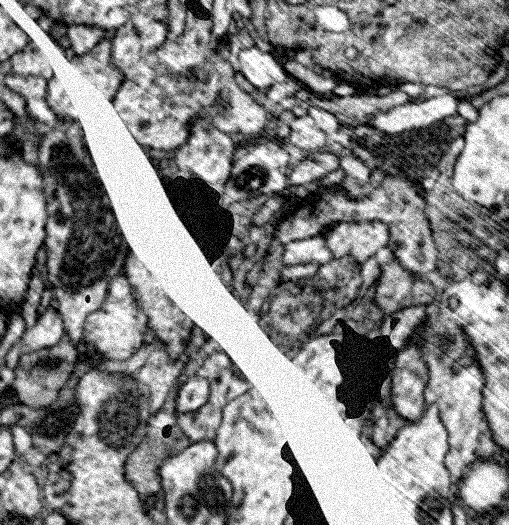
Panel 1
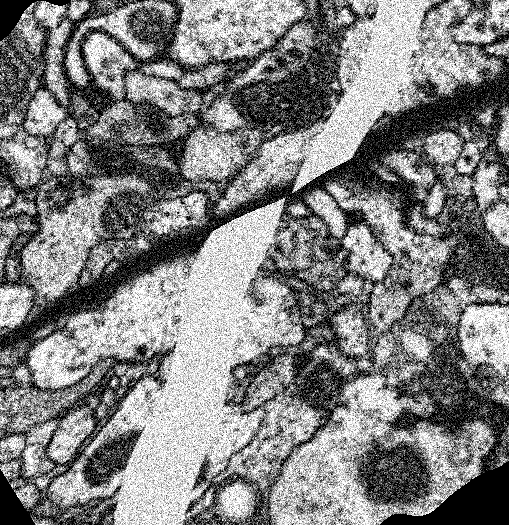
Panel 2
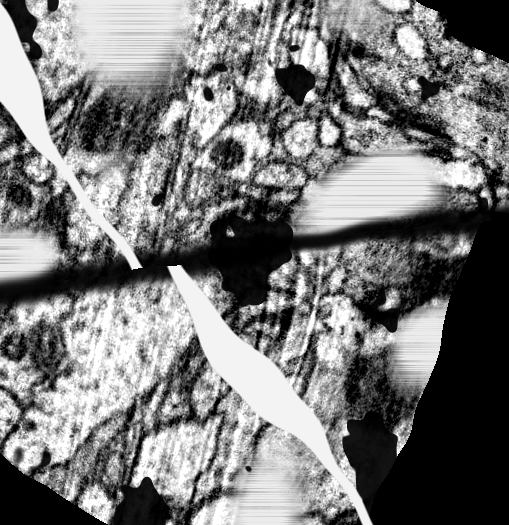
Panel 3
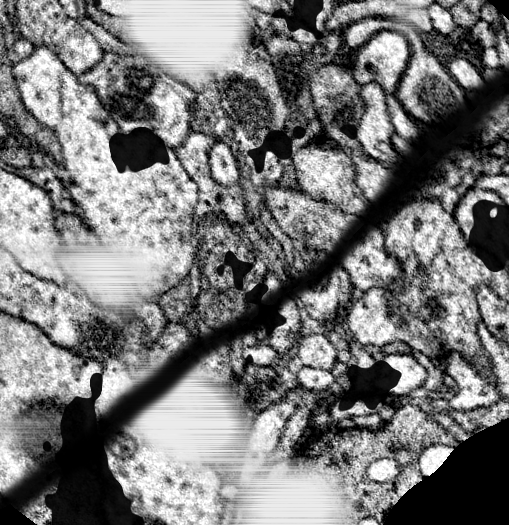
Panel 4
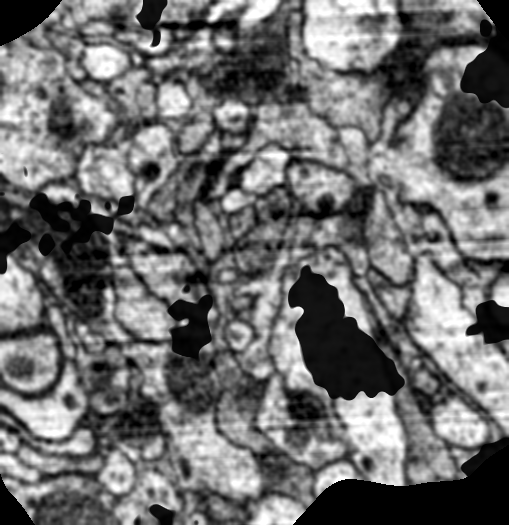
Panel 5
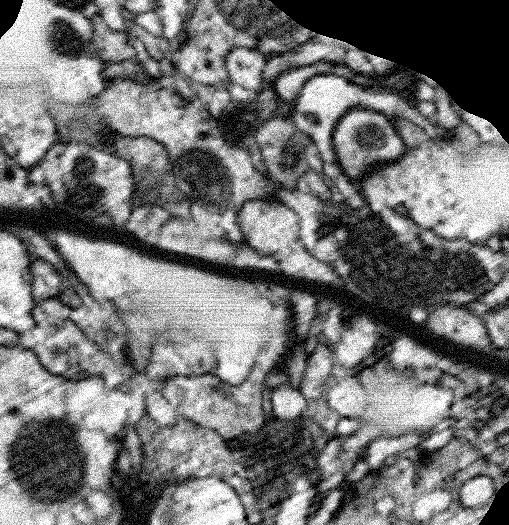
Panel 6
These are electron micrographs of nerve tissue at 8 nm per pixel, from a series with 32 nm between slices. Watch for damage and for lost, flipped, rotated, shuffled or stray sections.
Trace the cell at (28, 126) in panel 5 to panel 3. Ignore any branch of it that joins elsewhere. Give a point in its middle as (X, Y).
(222, 16)

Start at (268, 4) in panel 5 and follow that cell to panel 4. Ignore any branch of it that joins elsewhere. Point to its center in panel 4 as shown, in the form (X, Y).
(265, 430)

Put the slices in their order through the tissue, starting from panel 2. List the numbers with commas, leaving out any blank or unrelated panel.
2, 4, 1, 3, 6, 5

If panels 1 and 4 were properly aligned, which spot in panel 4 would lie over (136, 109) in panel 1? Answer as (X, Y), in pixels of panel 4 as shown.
(434, 230)

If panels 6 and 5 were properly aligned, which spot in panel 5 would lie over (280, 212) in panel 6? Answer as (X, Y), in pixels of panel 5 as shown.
(130, 324)

